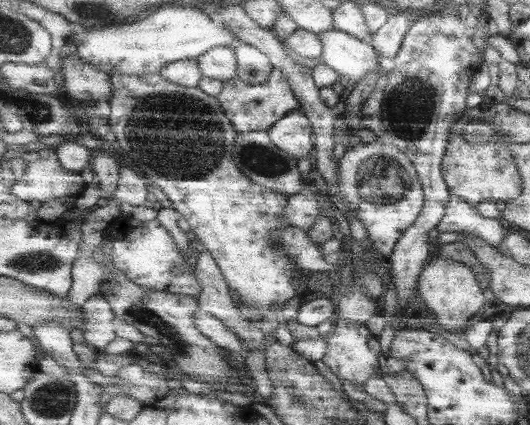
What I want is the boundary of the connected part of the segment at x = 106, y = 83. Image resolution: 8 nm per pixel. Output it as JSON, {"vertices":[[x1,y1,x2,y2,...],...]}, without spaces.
{"vertices":[[69,54,62,58,61,67,63,91,80,102,92,104,110,101,113,82,108,71,87,63,79,54]]}

